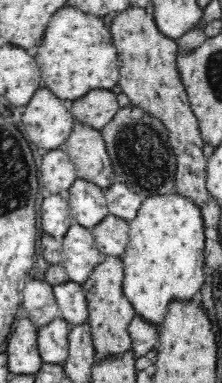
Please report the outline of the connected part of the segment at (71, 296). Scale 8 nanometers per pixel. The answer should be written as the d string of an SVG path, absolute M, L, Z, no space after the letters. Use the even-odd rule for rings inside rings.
M73 281L56 284L53 292L63 318L71 326L88 322L86 293L81 284Z

